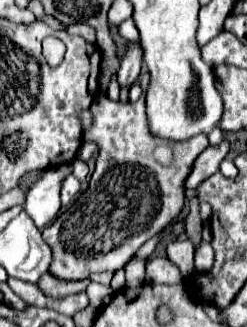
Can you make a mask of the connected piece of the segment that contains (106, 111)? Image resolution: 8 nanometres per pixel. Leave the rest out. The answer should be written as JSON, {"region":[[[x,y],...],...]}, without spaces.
{"region":[[[144,93],[136,103],[116,103],[108,97],[100,95],[94,99],[90,107],[94,115],[94,123],[84,131],[84,139],[94,141],[100,151],[96,157],[96,169],[92,173],[88,189],[78,197],[78,201],[62,213],[52,225],[42,231],[44,241],[52,247],[52,265],[50,273],[58,279],[86,279],[92,273],[100,271],[118,271],[122,269],[130,257],[142,247],[148,239],[158,235],[166,225],[170,225],[184,207],[184,179],[192,171],[192,163],[196,155],[208,147],[206,135],[196,135],[194,139],[172,143],[154,139],[148,135],[146,111],[144,111]]]}

